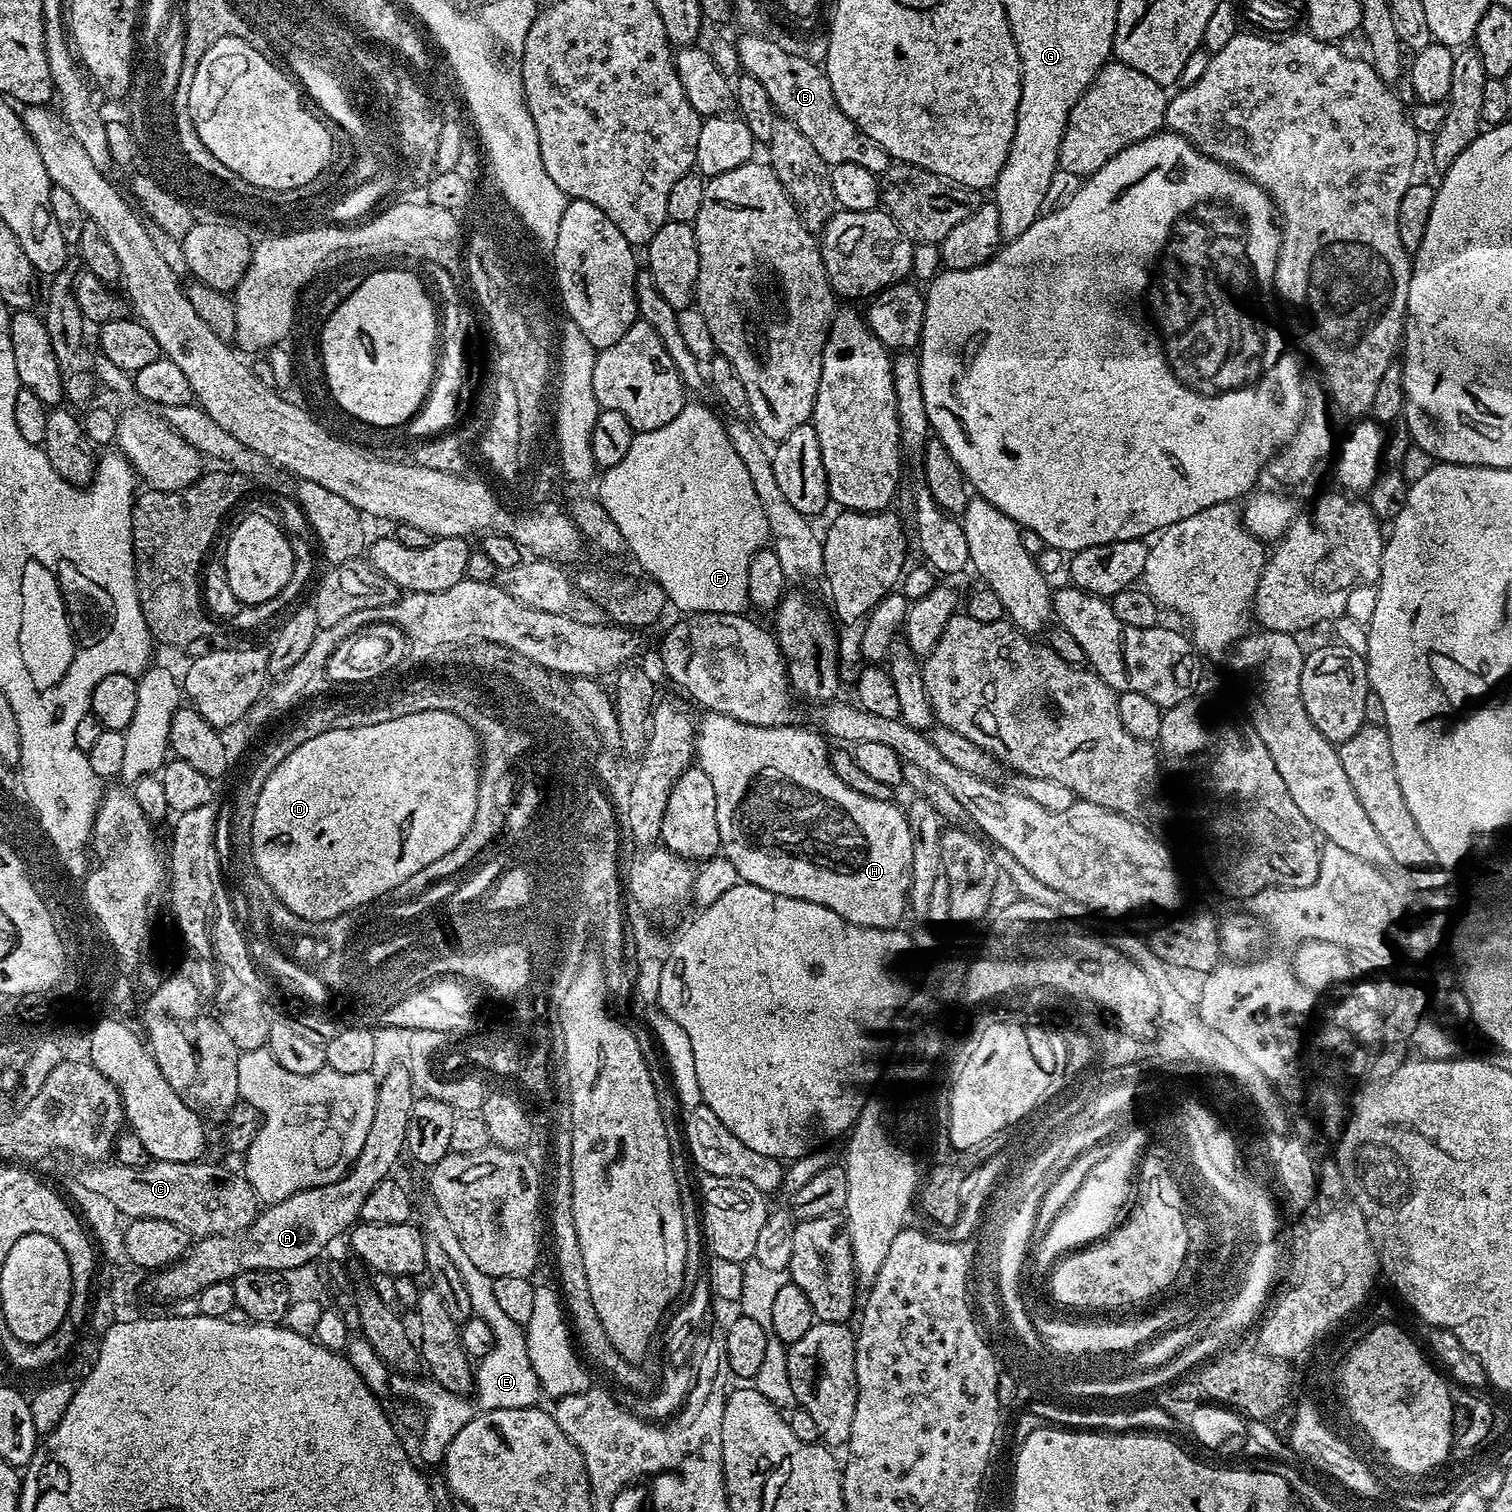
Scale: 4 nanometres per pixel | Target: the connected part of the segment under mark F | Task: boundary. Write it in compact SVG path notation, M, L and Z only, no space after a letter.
M685 403L684 409L666 426L658 426L658 430L649 432L636 432L632 437L630 450L626 450L626 458L618 462L618 466L607 469L600 480L600 492L598 499L600 505L614 518L614 526L622 530L624 547L634 559L640 563L640 568L645 577L655 580L655 582L665 591L667 603L673 608L681 608L681 613L691 614L694 612L735 612L737 614L745 611L748 604L748 571L750 562L755 552L760 551L769 543L768 523L766 514L762 510L762 502L758 502L758 494L754 494L754 482L750 482L750 474L746 471L746 466L742 466L742 458L734 454L734 446L728 437L725 421L720 421L710 409L704 404Z

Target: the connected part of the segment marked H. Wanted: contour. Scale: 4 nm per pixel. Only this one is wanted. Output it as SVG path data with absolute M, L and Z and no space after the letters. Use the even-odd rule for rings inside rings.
M705 711L703 715L704 717L698 720L698 727L694 732L694 760L714 786L714 802L718 814L718 838L720 839L719 851L737 870L739 879L745 884L753 884L779 896L826 906L834 910L834 914L838 914L848 924L857 924L863 928L896 928L904 912L906 916L906 909L909 907L908 881L912 867L912 835L907 815L901 809L899 812L892 800L866 798L866 794L858 794L850 790L850 786L846 786L846 782L842 782L842 778L834 774L830 756L816 756L816 748L804 748L808 740L796 740L796 726L777 726L763 729L763 731L754 731L751 724L738 722L726 714ZM755 748L760 751L760 756L752 760L752 751ZM808 776L812 776L812 780L820 780L820 784L832 784L832 788L820 788L820 784L816 784L816 788L808 788L808 784L804 784Z

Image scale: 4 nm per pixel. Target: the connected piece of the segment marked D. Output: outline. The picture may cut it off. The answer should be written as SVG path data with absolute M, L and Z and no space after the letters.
M425 707L423 711L405 716L395 716L378 722L374 726L357 728L331 728L316 738L303 742L287 757L273 773L266 778L262 792L258 796L257 809L254 811L250 860L258 874L267 882L279 903L288 907L293 917L303 920L330 920L343 912L354 910L363 904L387 896L398 882L405 882L410 874L418 874L422 866L430 866L442 854L450 854L458 842L470 830L474 822L476 795L479 790L481 768L481 749L478 747L477 734L456 712L444 708Z

